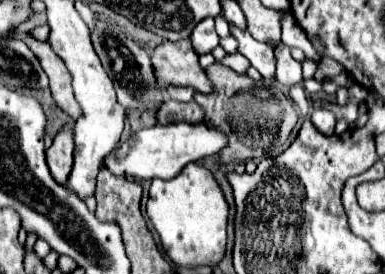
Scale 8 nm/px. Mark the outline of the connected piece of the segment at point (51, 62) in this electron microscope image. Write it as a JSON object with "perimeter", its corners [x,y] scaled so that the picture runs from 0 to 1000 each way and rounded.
{"perimeter":[[[42,124],[42,139],[57,139],[78,168],[78,182],[94,190],[94,204],[109,226],[114,263],[130,285],[130,328],[135,328],[135,350],[140,350],[145,380],[156,394],[166,394],[166,409],[187,438],[197,438],[208,423],[208,387],[197,380],[192,336],[187,336],[187,270],[177,263],[166,219],[156,219],[156,204],[140,197],[135,175],[119,153],[88,146],[78,124]]]}

